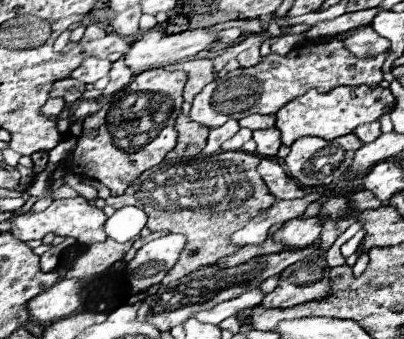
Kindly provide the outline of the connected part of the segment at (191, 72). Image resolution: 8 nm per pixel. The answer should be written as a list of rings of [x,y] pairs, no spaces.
[[[190,59],[190,61],[182,61],[182,63],[174,63],[166,69],[182,69],[188,75],[186,87],[184,87],[184,101],[192,101],[196,93],[200,93],[200,89],[204,85],[208,85],[214,79],[214,69],[212,69],[212,61],[210,59]]]

